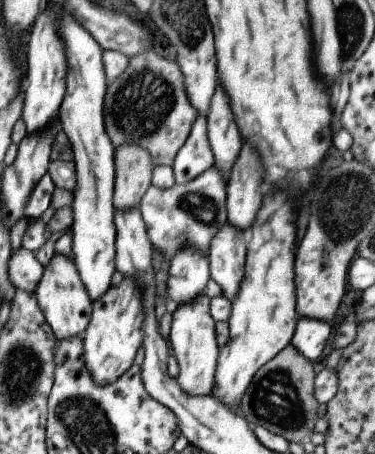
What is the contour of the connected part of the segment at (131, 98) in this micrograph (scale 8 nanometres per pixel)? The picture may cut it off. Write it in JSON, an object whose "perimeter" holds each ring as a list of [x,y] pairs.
{"perimeter":[[[152,50],[128,59],[126,69],[106,86],[104,129],[114,149],[122,144],[136,144],[149,153],[154,167],[171,166],[198,114],[184,91],[182,72],[175,60],[160,57]]]}

